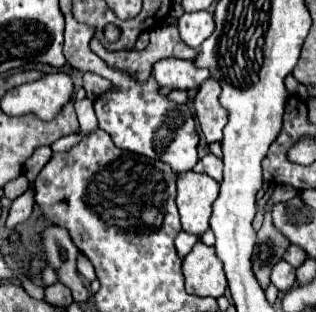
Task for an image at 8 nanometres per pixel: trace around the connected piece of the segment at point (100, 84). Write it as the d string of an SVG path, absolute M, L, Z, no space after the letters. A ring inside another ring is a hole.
M86 72L84 74L84 90L86 90L86 94L88 94L90 100L98 98L100 94L104 94L110 88L112 88L112 84L108 80L100 78L98 74L92 74L92 72Z

